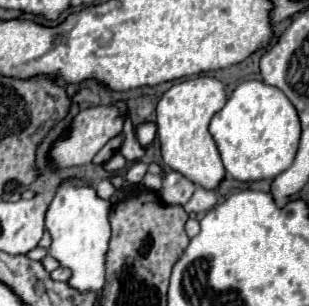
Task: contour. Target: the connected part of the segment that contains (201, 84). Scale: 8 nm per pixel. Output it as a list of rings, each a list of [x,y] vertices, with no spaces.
[[[194,77],[170,87],[164,97],[160,99],[156,113],[158,113],[158,139],[160,139],[160,153],[172,171],[182,173],[192,183],[216,191],[220,181],[226,177],[226,169],[222,165],[220,153],[216,143],[208,131],[210,119],[226,105],[226,91],[224,85],[214,77]]]

